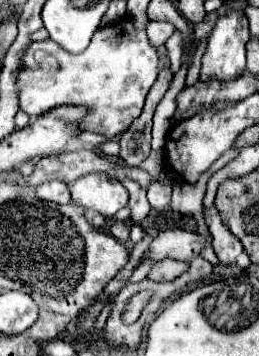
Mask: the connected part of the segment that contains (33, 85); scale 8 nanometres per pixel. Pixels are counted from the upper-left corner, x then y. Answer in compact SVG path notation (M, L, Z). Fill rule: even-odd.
M133 20L99 28L87 50L81 54L71 54L53 40L33 42L23 56L23 70L17 78L19 106L29 116L43 116L47 110L63 104L85 106L95 110L95 116L81 118L77 126L105 138L115 138L141 114L157 72L155 46L151 46L145 28L135 28Z

